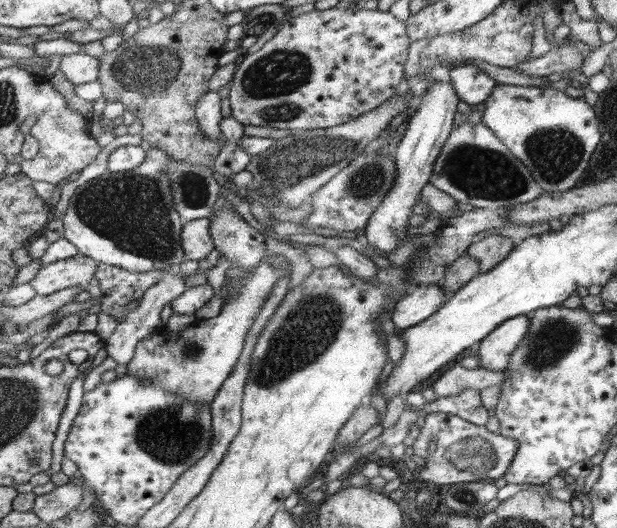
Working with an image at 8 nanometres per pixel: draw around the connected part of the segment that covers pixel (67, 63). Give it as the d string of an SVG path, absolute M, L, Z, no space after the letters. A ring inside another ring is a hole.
M83 52L63 55L58 68L62 71L62 75L68 78L68 81L71 81L74 86L100 80L98 59Z

